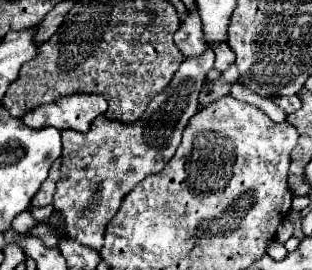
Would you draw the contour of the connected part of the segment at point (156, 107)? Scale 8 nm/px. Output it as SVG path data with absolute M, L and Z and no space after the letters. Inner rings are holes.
M209 50L197 56L197 60L183 60L173 80L153 96L141 118L131 124L97 116L97 120L91 124L91 130L85 134L73 130L61 132L61 178L57 182L53 208L57 214L61 214L59 226L67 230L71 240L101 252L105 228L117 214L125 194L129 194L149 174L161 172L165 162L173 158L177 146L181 144L185 126L189 124L191 116L199 112L197 96L207 72L213 68L213 60L215 54ZM89 192L97 194L97 202L89 200Z

